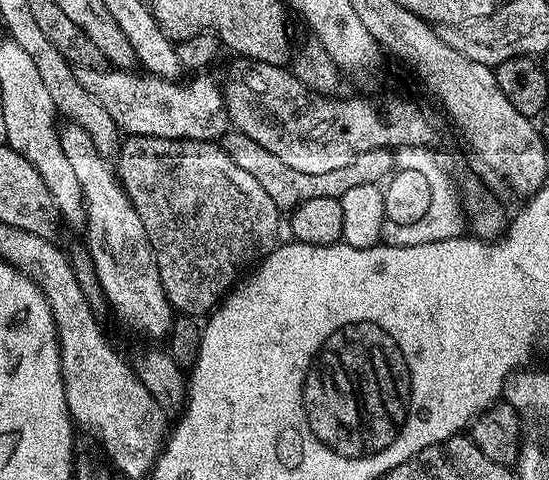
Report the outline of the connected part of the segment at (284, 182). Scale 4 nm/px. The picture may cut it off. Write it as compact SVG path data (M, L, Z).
M226 132L225 136L220 138L219 144L235 163L259 181L260 186L267 191L268 195L271 195L271 199L281 211L292 211L297 208L299 203L307 203L307 199L323 199L324 197L340 199L344 192L349 191L351 187L358 187L360 184L376 185L384 182L395 169L394 150L391 149L372 149L359 155L357 160L351 162L347 167L311 175L304 171L295 171L295 167L287 167L287 163L283 163L283 159L271 155L271 151L267 151L267 147L255 143L255 139L247 139L247 135L242 133Z

